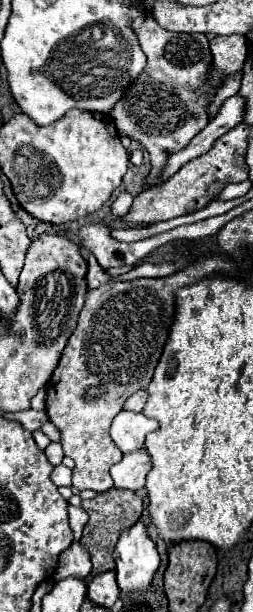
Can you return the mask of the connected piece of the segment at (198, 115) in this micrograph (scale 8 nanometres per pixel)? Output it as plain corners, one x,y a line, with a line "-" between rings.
153,16
135,20
133,28
137,28
139,44
147,56
147,68
141,80
125,92
125,100
113,108
111,116
119,132
125,132
147,148
151,158
151,174
147,180
149,188
153,188
167,168
167,156
183,150
209,120
205,100
197,100
197,88
209,70
211,50
205,34
169,32
161,28

